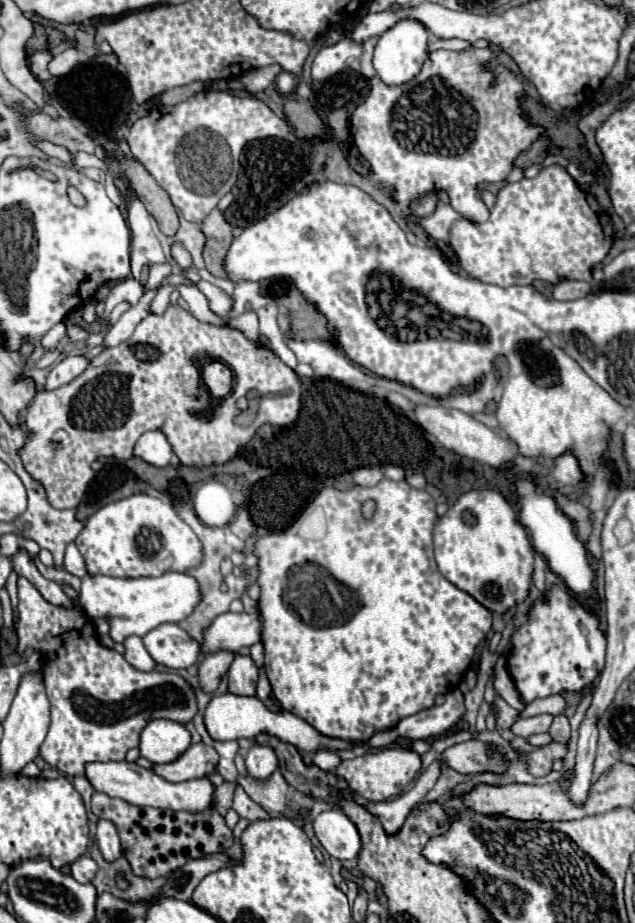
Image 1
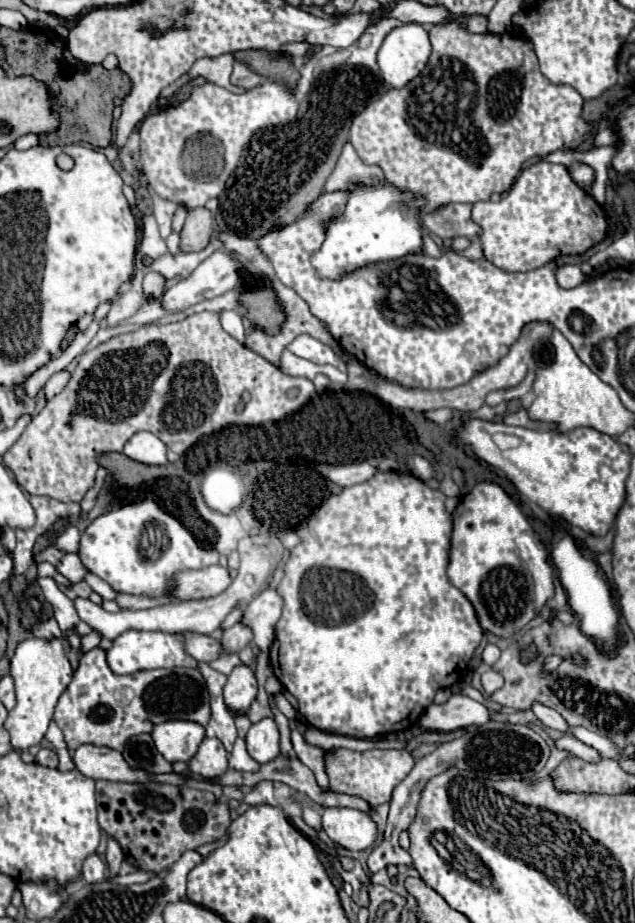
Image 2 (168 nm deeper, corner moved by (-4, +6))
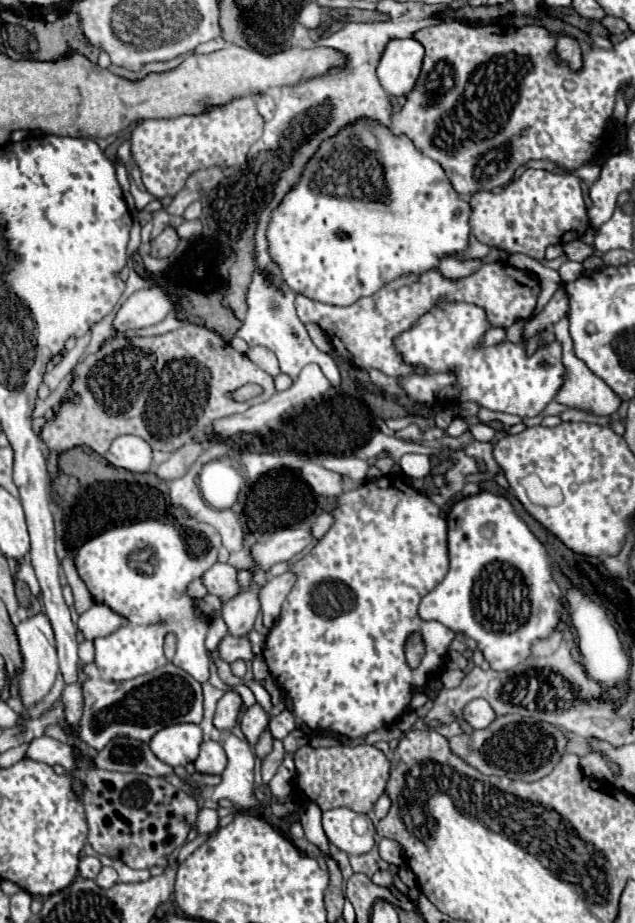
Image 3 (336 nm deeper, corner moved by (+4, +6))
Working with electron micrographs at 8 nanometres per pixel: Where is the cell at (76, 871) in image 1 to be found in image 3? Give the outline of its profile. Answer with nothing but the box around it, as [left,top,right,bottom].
[80,857,102,879]

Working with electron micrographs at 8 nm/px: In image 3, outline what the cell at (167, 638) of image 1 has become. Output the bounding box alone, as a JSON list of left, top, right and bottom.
[216,635,254,663]

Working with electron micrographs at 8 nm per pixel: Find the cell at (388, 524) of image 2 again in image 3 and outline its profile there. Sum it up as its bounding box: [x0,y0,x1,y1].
[264,481,456,739]

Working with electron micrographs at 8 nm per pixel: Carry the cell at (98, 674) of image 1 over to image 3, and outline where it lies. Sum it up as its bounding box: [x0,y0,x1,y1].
[78,663,202,749]

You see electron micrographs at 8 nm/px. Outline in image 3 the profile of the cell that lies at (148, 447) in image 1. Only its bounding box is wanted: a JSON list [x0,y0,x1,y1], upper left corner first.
[104,435,152,473]

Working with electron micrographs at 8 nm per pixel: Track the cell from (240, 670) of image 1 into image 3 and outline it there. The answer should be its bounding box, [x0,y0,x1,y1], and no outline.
[214,689,242,731]

